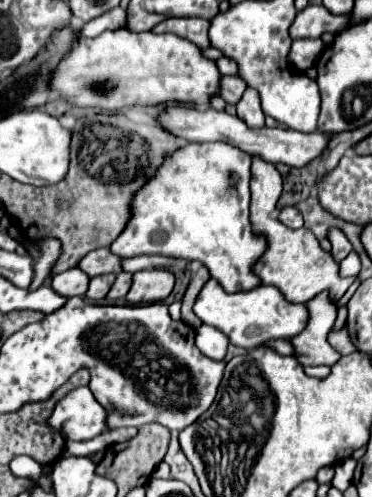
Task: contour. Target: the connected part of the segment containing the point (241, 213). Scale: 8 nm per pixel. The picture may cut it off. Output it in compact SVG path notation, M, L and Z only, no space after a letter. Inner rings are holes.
M201 143L181 147L177 153L165 159L157 175L137 193L133 201L133 217L125 231L109 245L111 253L121 259L135 255L165 255L201 261L209 269L211 277L219 281L219 285L229 293L237 293L241 289L255 289L257 285L261 285L261 279L255 275L253 265L259 261L259 257L263 257L267 237L255 233L249 219L249 167L251 155L227 143Z

